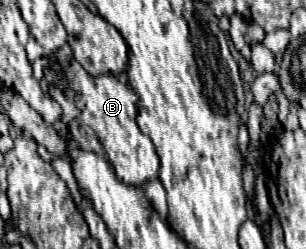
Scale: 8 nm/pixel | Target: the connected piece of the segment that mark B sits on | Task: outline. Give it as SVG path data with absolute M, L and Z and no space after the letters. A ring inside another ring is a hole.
M71 60L71 66L69 66L69 74L71 74L69 84L61 82L61 78L53 74L51 70L45 70L45 74L47 74L47 80L55 82L59 88L65 86L65 88L75 90L73 104L81 108L81 120L95 130L121 182L131 184L131 186L143 186L149 180L157 180L157 168L159 168L157 152L149 136L145 136L137 128L137 122L135 122L137 120L137 94L129 86L121 84L113 74L103 74L103 76L93 78L75 60Z

